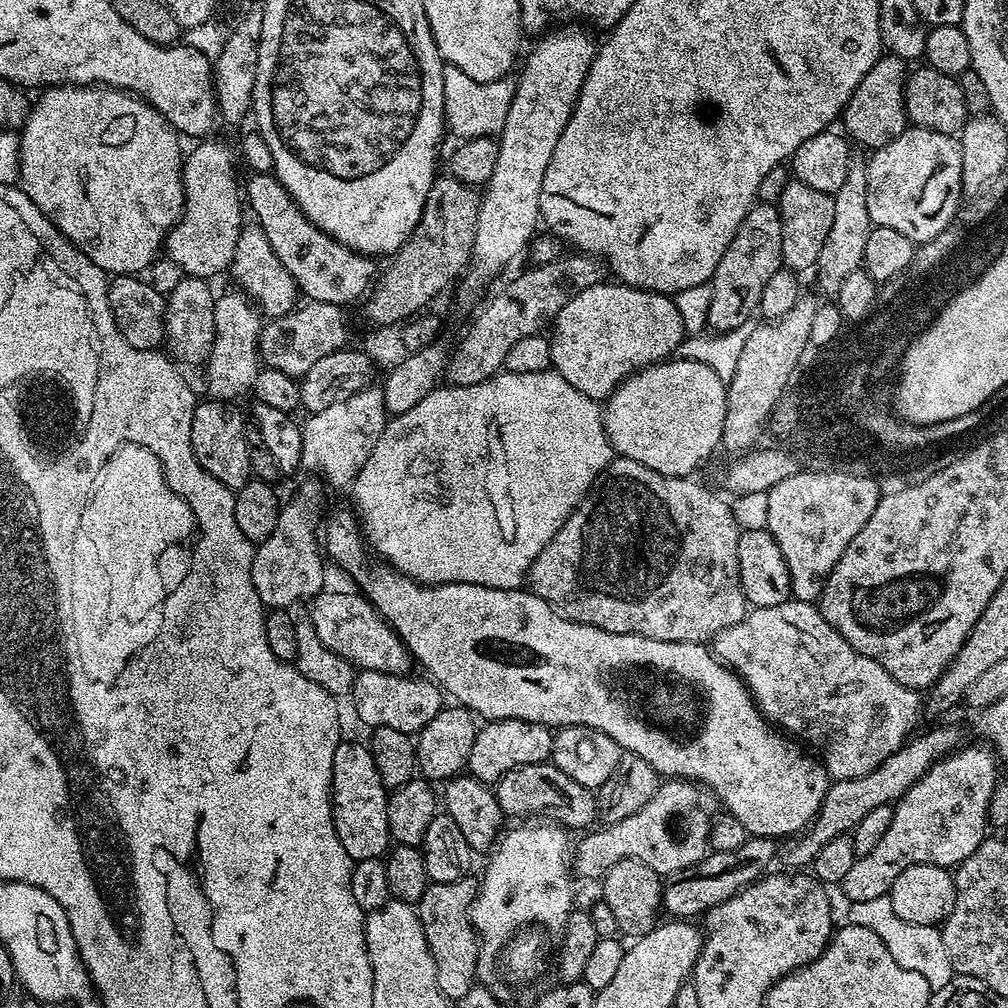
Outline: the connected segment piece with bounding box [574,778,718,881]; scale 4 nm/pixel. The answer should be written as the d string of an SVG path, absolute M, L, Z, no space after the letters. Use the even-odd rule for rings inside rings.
M665 779L654 794L654 798L650 798L650 802L646 802L646 806L642 806L642 810L638 810L638 814L630 814L630 818L626 818L623 822L614 822L597 827L585 835L589 836L581 844L575 845L575 875L577 877L585 876L588 880L599 881L616 863L626 859L634 859L644 863L650 870L659 873L661 877L666 878L671 872L694 866L708 857L712 826L717 815L718 801L710 789L691 780Z

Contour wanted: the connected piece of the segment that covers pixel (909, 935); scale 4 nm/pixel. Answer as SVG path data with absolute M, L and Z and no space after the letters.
M888 898L857 904L849 903L847 907L847 923L866 926L866 930L874 930L874 934L882 938L886 950L894 954L894 962L898 962L898 966L906 966L906 970L922 974L922 978L926 978L926 982L934 990L946 986L946 982L952 980L954 973L950 954L946 954L944 934L939 927L932 926L926 930L925 925L906 922L906 918L898 918L898 914L894 914L891 899Z

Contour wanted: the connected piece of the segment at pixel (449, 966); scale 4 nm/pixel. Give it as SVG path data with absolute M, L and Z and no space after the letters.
M465 878L445 884L429 883L418 905L422 930L436 963L438 986L449 1001L461 1000L477 983L476 967L480 957L480 937L472 924L472 904L476 901L477 881Z

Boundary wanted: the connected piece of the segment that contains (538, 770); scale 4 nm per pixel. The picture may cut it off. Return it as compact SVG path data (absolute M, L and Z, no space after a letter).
M550 762L518 766L510 770L501 780L496 781L494 791L498 798L498 806L508 818L536 816L532 818L543 818L565 830L573 830L572 828L588 830L598 820L597 793L574 782L574 778L562 774L562 770L558 770L558 766Z

